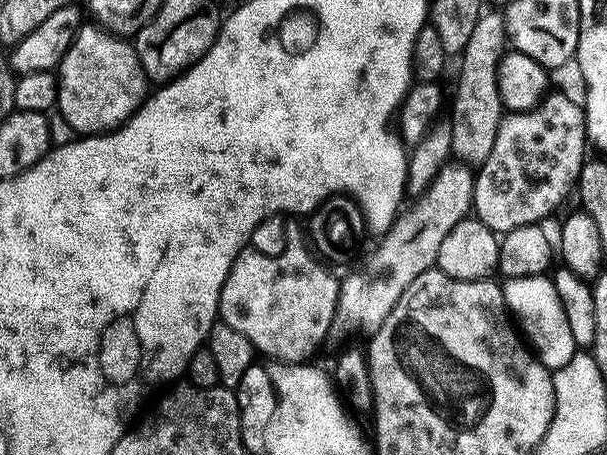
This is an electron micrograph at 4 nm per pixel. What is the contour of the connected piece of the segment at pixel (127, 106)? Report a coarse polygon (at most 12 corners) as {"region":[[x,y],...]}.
{"region":[[82,25],[56,72],[56,110],[81,137],[145,102],[124,38]]}

